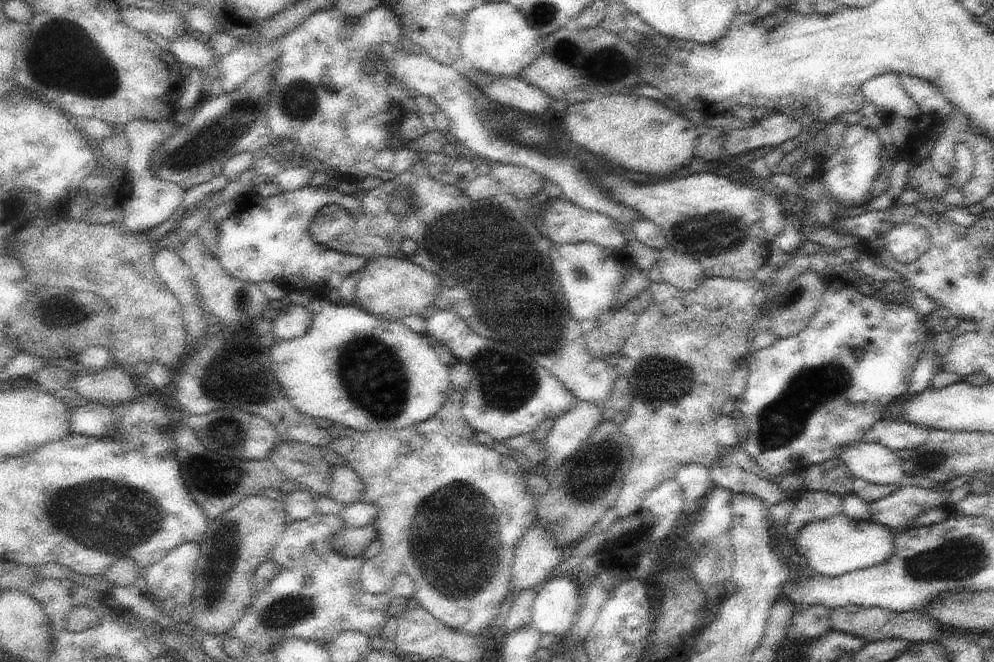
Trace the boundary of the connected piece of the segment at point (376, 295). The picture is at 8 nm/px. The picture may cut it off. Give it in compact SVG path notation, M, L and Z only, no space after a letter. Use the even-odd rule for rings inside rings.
M376 257L365 264L358 282L355 302L361 309L388 320L402 321L407 316L424 315L440 294L440 278L405 258Z

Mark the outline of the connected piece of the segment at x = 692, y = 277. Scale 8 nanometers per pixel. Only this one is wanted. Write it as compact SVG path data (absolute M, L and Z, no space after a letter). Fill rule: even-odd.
M669 246L657 250L656 265L661 278L682 290L696 290L708 278L702 264L691 254L676 252Z

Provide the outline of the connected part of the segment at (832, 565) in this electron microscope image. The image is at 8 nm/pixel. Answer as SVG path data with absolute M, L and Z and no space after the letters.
M842 512L828 520L818 518L802 526L800 532L796 534L793 547L805 558L806 564L816 570L816 573L839 577L884 562L894 550L895 538L896 533L892 532L889 526L868 520L854 520Z

